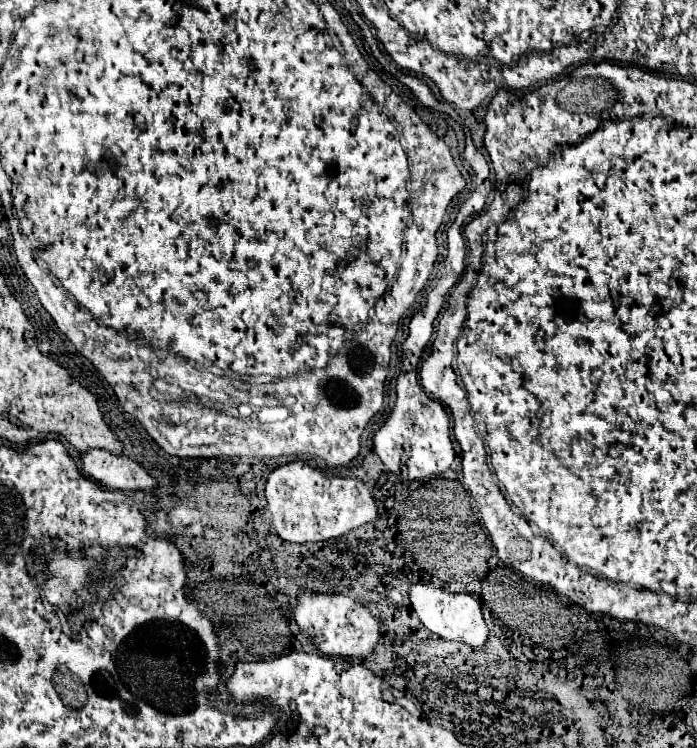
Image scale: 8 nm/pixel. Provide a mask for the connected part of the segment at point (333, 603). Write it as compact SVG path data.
M300 592L294 618L300 626L300 632L310 638L322 654L328 656L350 656L350 658L368 658L372 656L378 638L380 626L370 610L344 594L312 594Z

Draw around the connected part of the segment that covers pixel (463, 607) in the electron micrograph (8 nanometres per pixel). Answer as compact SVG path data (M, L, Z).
M412 584L410 586L410 600L412 606L418 614L418 618L422 620L422 624L438 634L444 640L452 640L452 642L464 642L472 648L484 648L489 635L489 629L482 618L480 612L480 602L474 600L470 594L452 594L448 590L442 588L434 588L432 584Z

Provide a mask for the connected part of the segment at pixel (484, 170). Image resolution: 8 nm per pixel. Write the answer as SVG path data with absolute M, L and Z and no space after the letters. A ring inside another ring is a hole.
M464 128L464 134L466 136L464 158L466 158L466 162L472 166L472 170L476 172L476 178L482 180L482 182L486 182L488 176L490 176L490 166L488 166L486 158L482 156L482 152L478 152L478 148L474 146L469 129Z

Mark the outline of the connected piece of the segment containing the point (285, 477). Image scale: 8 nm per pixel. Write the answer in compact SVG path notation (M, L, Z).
M290 462L276 468L266 482L266 500L274 532L288 542L322 542L376 518L378 510L368 486L360 480L326 478L306 462Z

